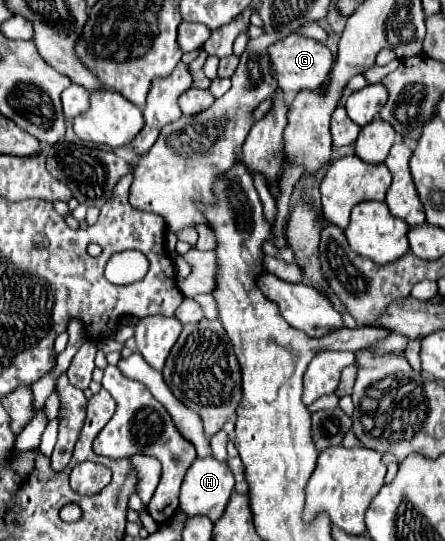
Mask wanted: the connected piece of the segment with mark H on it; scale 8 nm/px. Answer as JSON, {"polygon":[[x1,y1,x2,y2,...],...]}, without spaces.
{"polygon":[[214,455,196,457,182,483,180,509,188,517,208,515,216,521,222,515,232,489,234,475,224,461,218,461]]}

